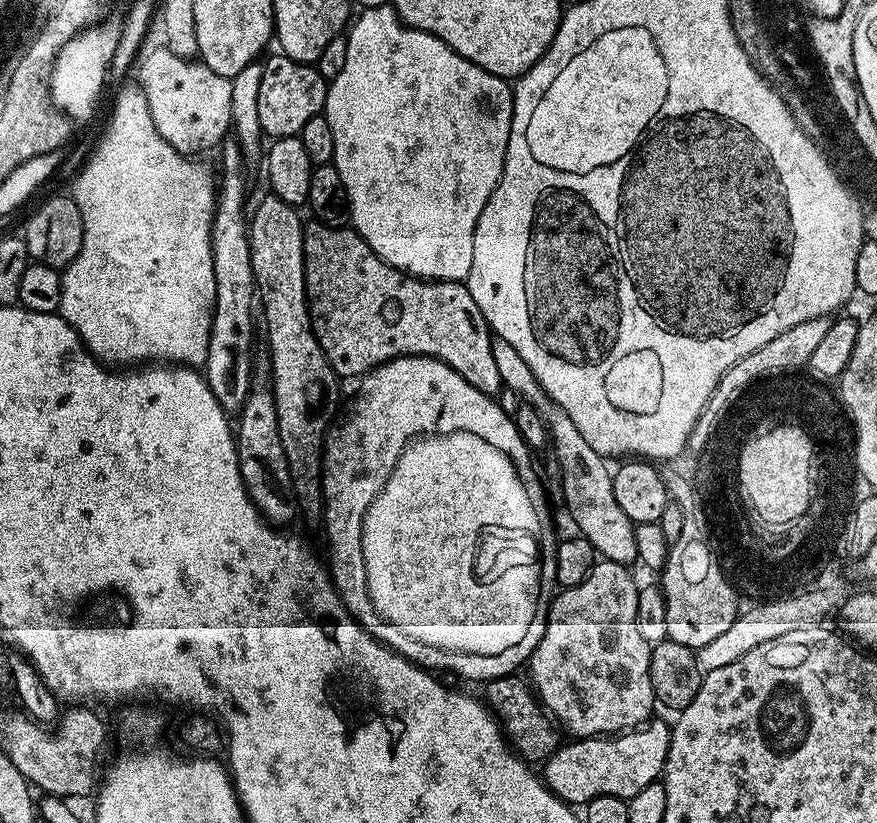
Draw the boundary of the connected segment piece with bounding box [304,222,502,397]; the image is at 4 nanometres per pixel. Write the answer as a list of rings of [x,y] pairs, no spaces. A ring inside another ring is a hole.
[[[308,222],[304,226],[304,274],[308,291],[308,313],[312,315],[312,333],[318,338],[330,366],[337,377],[363,377],[380,364],[399,356],[429,356],[450,366],[470,386],[495,397],[502,385],[498,365],[494,362],[492,337],[478,302],[470,294],[467,283],[458,280],[421,280],[409,272],[390,266],[351,226],[333,226]]]

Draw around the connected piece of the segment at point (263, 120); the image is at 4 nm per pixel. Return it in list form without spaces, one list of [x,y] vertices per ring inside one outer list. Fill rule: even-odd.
[[[283,54],[275,55],[263,61],[262,83],[258,90],[260,130],[268,138],[299,136],[302,126],[306,126],[310,118],[323,113],[329,81],[325,80],[319,67],[299,64]]]

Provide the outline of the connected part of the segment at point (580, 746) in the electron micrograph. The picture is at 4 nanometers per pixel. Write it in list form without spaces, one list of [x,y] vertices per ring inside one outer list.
[[[656,719],[619,734],[586,736],[573,739],[573,744],[561,743],[559,750],[543,761],[544,784],[569,806],[583,806],[603,796],[623,800],[634,798],[634,794],[657,783],[664,774],[672,730],[669,721]]]

